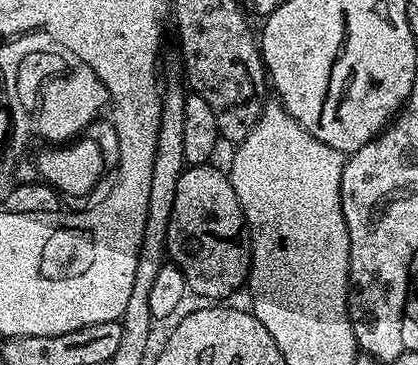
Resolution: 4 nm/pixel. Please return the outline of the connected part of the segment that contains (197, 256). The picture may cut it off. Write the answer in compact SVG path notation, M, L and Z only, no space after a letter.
M187 166L177 182L172 218L169 220L166 257L175 263L187 281L188 291L203 298L227 298L234 290L244 289L251 273L251 248L245 233L243 209L233 192L231 179L215 167Z

